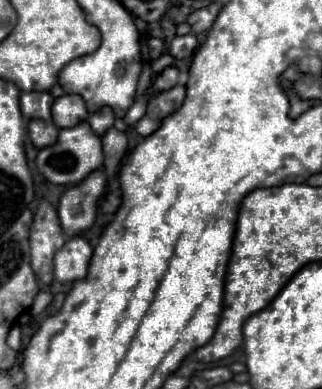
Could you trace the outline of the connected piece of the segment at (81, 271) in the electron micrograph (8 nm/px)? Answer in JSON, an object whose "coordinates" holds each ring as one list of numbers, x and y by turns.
{"coordinates":[[74,236,56,252,54,278,62,284,72,284,86,276,88,262,92,258,92,246,82,236]]}

